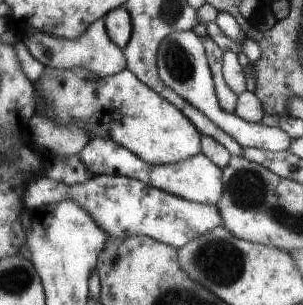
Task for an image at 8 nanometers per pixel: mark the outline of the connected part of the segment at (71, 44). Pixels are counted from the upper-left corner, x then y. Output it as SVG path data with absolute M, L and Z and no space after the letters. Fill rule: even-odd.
M105 16L94 22L86 34L76 39L56 37L43 31L32 30L25 35L24 41L30 51L48 68L60 68L61 70L83 70L93 72L98 78L117 74L126 69L127 59L121 47L111 39L108 28L105 26Z

